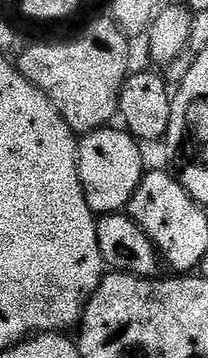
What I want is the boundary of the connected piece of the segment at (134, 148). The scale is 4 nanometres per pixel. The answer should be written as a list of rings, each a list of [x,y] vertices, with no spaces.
[[[109,131],[87,133],[80,138],[77,146],[77,166],[87,207],[91,207],[94,215],[122,212],[135,195],[141,178],[147,172],[145,157],[141,154],[142,146],[136,140],[124,140],[113,141]]]

